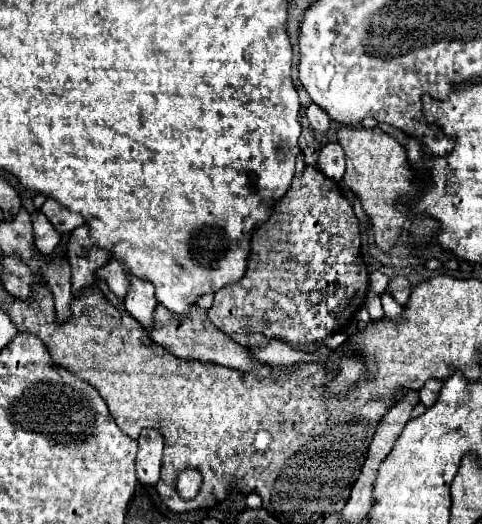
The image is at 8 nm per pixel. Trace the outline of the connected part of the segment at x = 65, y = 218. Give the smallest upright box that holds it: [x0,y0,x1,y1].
[41,198,85,234]

